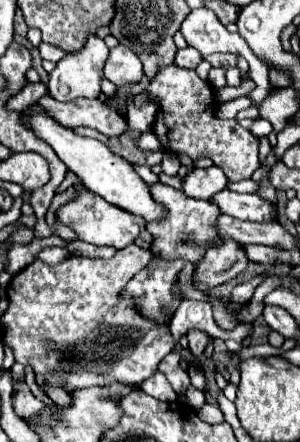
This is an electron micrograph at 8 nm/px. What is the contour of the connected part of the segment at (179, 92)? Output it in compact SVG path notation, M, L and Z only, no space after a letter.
M176 64L160 68L144 94L140 94L134 104L140 108L148 102L148 92L158 96L158 114L152 124L152 132L160 138L164 148L172 154L186 154L192 160L210 158L218 168L224 170L226 178L232 182L250 178L258 168L258 140L244 130L236 120L214 118L214 98L208 82L200 80L194 70L178 68Z

